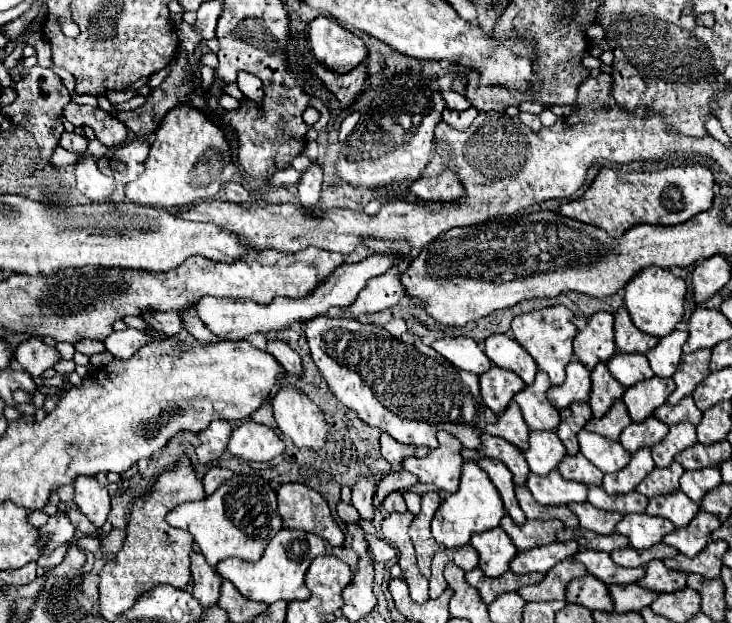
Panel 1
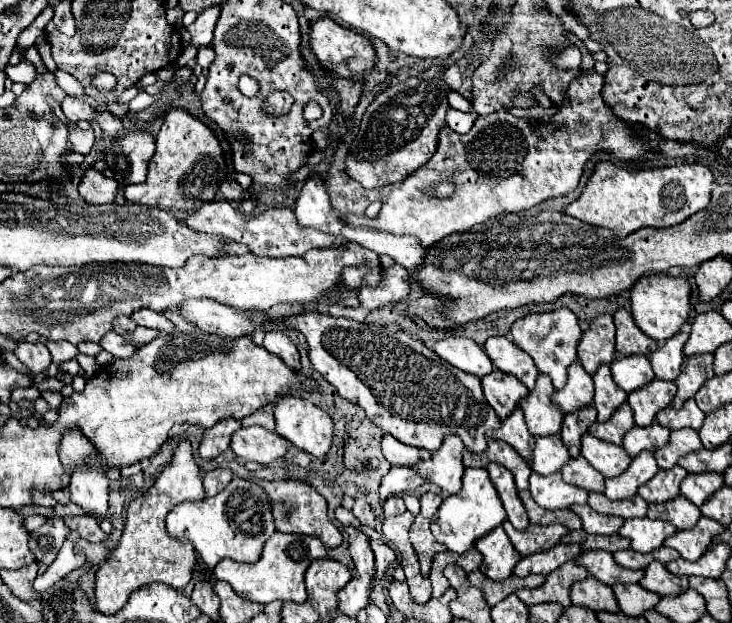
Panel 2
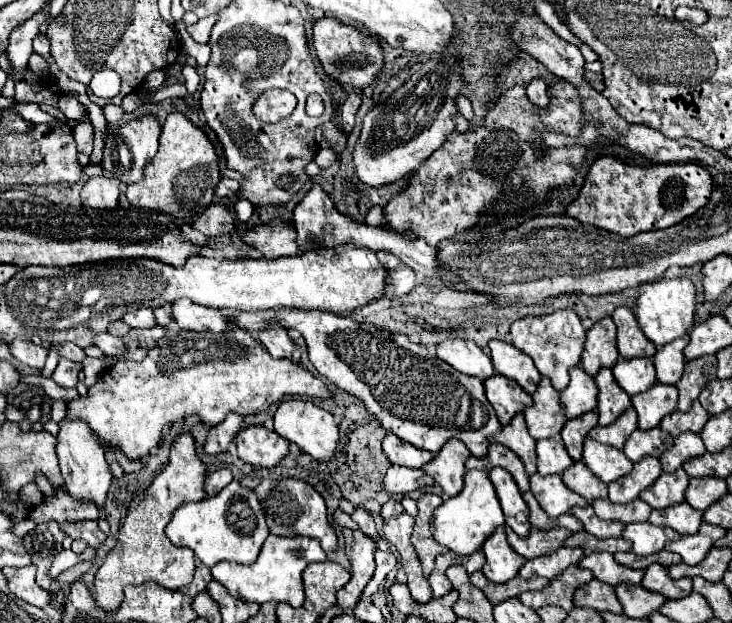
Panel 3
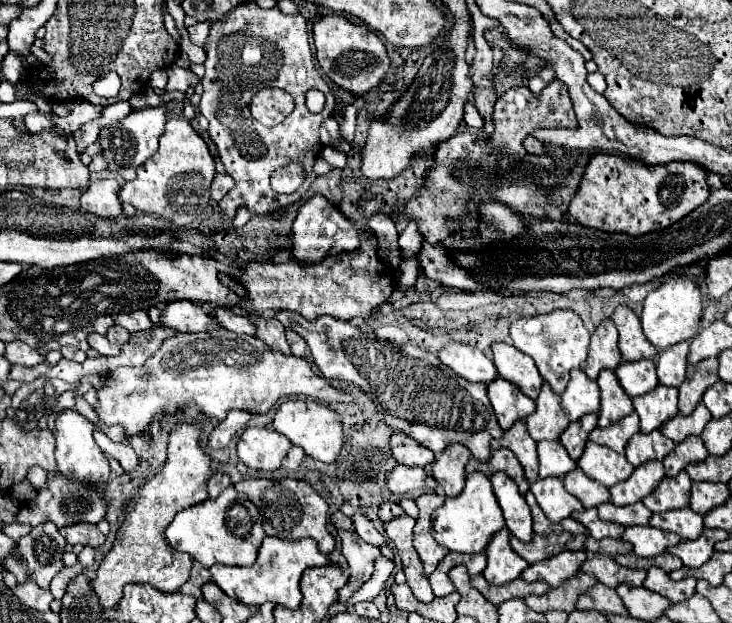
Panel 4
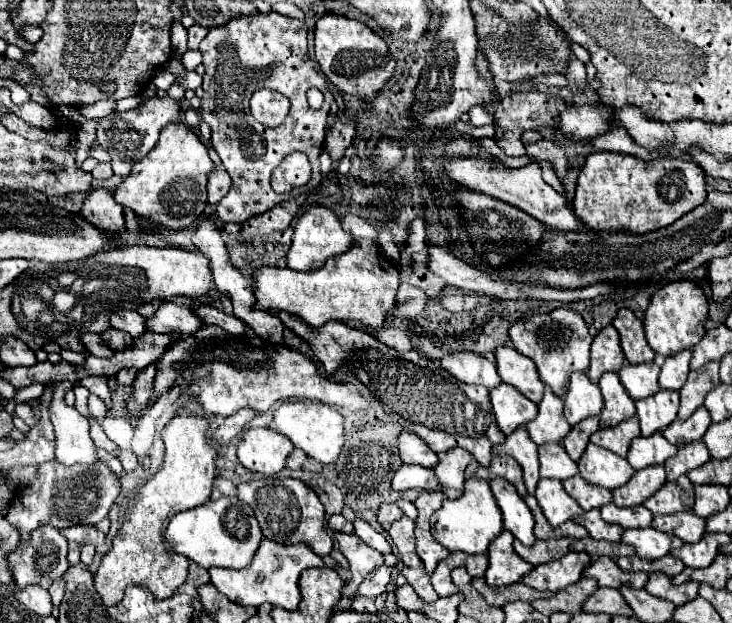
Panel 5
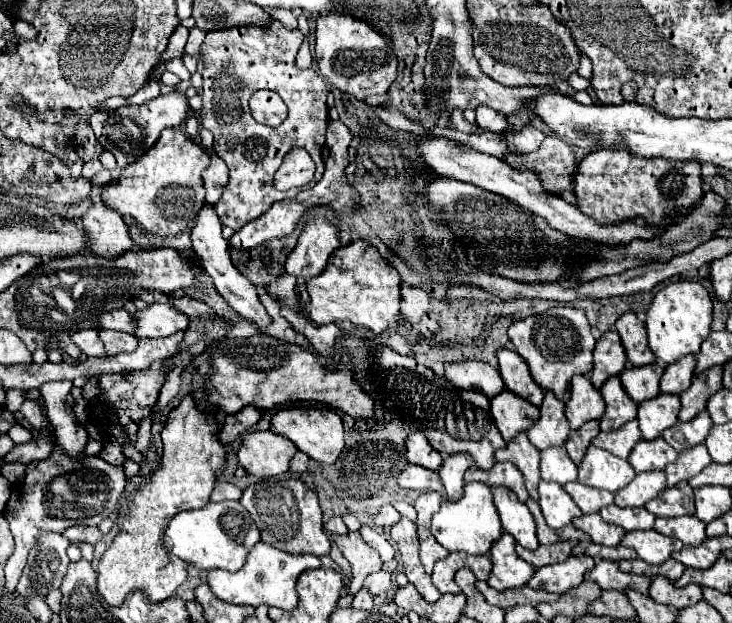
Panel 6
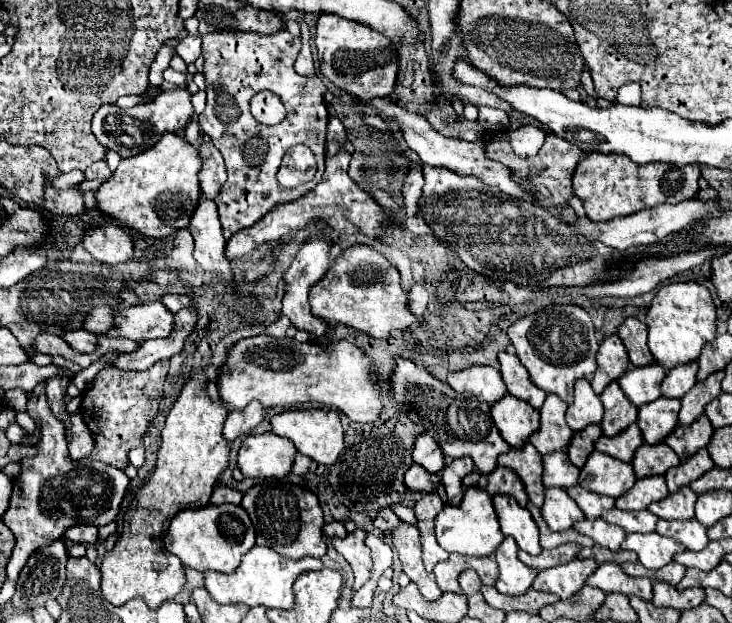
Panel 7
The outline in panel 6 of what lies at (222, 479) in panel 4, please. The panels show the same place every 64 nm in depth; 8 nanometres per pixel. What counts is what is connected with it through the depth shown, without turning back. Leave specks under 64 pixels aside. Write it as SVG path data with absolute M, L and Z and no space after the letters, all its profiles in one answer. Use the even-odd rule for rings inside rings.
M216 482L214 492L212 492L212 502L222 502L222 500L240 500L242 490L234 486L232 482Z

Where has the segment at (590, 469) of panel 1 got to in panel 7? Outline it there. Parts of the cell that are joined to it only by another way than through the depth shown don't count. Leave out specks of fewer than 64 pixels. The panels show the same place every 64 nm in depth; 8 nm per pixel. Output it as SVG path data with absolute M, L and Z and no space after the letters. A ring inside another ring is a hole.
M572 486L568 494L572 500L576 500L576 504L580 506L580 510L588 520L596 520L600 518L602 510L614 508L614 498L602 498L600 494L594 494L582 486Z

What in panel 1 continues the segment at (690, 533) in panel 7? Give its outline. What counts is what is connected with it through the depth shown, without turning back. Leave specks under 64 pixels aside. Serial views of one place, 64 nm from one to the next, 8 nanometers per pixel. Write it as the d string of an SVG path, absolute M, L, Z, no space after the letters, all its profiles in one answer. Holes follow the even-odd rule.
M678 490L678 494L666 494L666 498L652 498L646 508L646 514L666 518L676 528L688 526L698 512L700 506L694 504L682 490Z

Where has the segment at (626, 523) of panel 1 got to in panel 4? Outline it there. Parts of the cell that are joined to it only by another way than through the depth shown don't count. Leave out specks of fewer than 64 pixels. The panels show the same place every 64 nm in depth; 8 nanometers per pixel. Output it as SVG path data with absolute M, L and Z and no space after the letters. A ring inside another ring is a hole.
M630 526L622 534L624 542L634 546L634 554L642 558L652 558L662 554L668 546L676 546L680 538L676 534L652 528L652 526Z

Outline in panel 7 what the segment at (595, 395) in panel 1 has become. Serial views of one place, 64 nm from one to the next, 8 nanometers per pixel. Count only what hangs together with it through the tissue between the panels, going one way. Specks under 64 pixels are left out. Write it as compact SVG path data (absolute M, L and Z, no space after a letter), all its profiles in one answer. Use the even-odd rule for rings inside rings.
M616 382L606 386L600 400L604 404L604 420L600 424L604 436L616 436L622 430L626 430L632 422L636 422L638 408L632 402L628 402L628 398L622 394Z

